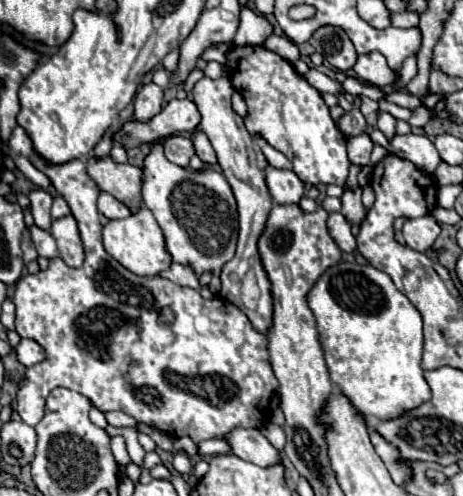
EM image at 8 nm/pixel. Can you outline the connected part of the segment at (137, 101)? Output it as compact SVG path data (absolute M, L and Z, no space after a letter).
M154 82L140 86L140 90L134 98L136 120L152 120L152 116L156 116L156 112L160 112L160 108L162 108L162 98L164 98L164 90L160 86L156 86Z

